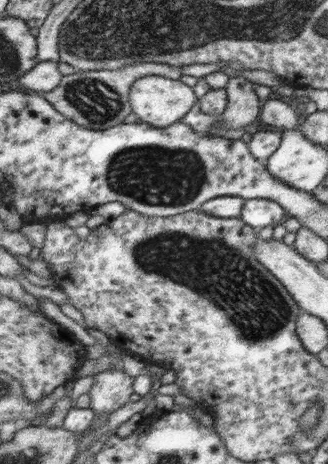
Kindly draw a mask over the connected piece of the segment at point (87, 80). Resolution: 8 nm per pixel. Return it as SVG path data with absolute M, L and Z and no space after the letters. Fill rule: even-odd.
M154 62L129 65L116 71L78 71L64 76L52 91L45 92L44 99L67 120L90 130L106 130L124 123L131 114L129 89L131 85L146 76L156 76L179 80L181 68Z

